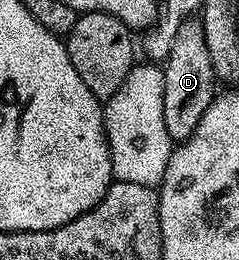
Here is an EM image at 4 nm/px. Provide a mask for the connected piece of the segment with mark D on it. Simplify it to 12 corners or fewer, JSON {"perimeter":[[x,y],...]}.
{"perimeter":[[197,17],[180,24],[164,76],[171,143],[196,132],[216,97]]}

